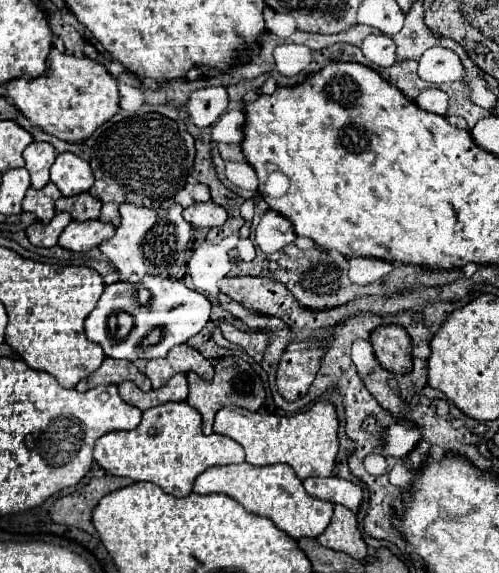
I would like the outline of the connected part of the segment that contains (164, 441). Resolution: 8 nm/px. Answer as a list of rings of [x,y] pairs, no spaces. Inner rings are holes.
[[[166,402],[142,414],[138,428],[128,432],[104,434],[94,446],[94,460],[114,476],[126,476],[134,482],[146,480],[164,492],[184,498],[192,492],[192,484],[200,472],[210,466],[244,462],[244,448],[222,434],[202,434],[202,418],[198,410],[186,402]]]

